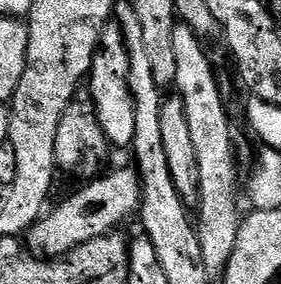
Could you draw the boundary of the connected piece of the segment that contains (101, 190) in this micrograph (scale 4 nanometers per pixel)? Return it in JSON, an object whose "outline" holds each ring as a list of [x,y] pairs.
{"outline":[[[136,169],[111,170],[104,176],[86,181],[82,190],[75,191],[54,210],[52,207],[27,231],[27,246],[34,255],[60,258],[87,240],[114,233],[120,227],[117,226],[120,222],[125,222],[132,214],[134,217],[138,213],[141,205],[141,180],[137,177]]]}

